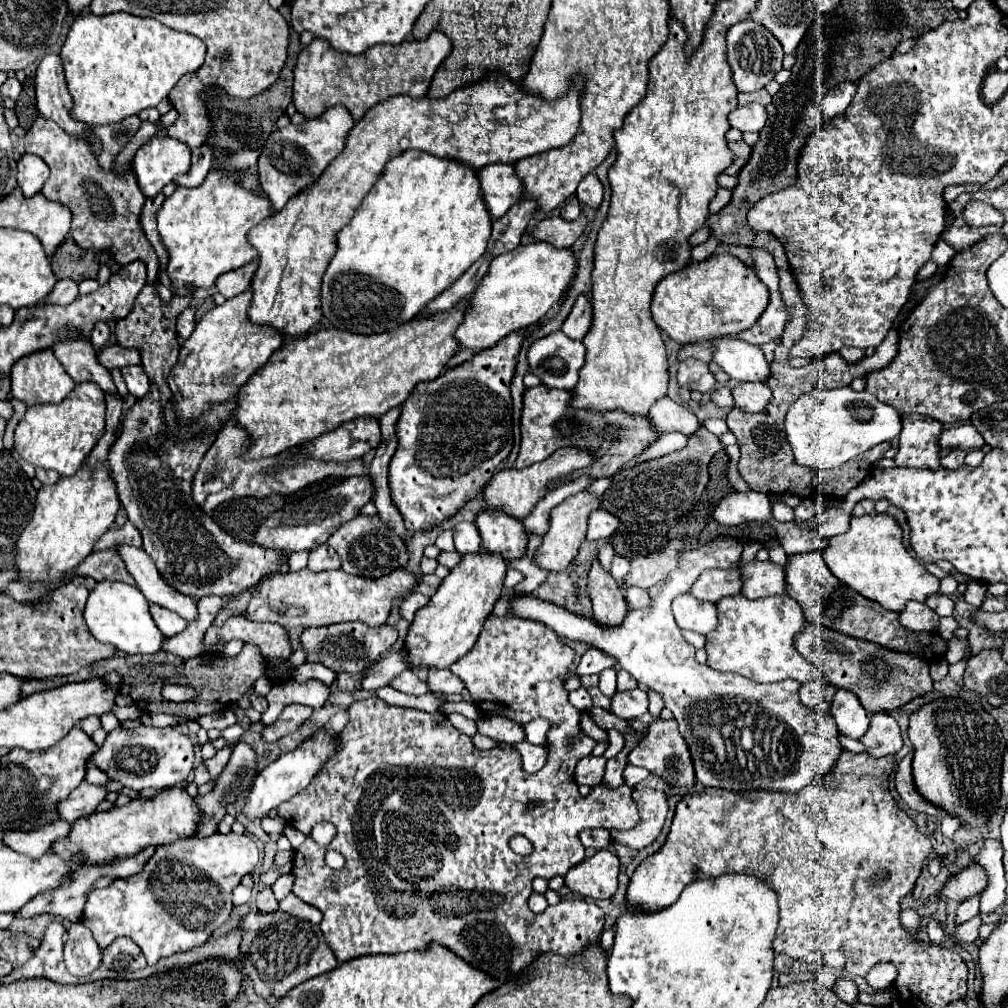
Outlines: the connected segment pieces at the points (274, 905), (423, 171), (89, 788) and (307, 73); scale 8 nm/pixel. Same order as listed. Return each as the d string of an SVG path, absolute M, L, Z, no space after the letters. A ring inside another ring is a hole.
M264 887L262 891L258 891L258 909L262 913L270 913L270 911L278 909L278 901L274 897L272 887Z
M404 151L386 163L354 217L338 231L336 255L322 279L324 319L342 331L386 333L412 321L422 307L450 287L484 251L492 231L478 171L456 159L438 159L424 151Z
M82 781L82 785L76 787L68 799L56 803L56 811L62 821L74 825L80 817L92 815L96 807L104 801L104 797L106 797L104 785L90 785Z
M438 29L424 41L406 39L398 45L376 45L362 55L346 55L336 51L326 39L316 37L302 49L294 67L294 105L308 119L320 117L328 107L344 105L352 111L354 119L360 121L368 109L392 95L426 97L432 75L450 51L452 41Z

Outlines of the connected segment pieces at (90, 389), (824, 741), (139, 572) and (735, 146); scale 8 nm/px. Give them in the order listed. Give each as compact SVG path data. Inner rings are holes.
M78 383L62 403L28 407L26 415L20 419L14 433L16 451L34 467L56 469L60 475L74 475L104 435L104 415L104 391L94 383Z
M716 537L714 541L710 541L708 545L704 545L700 549L684 551L678 567L662 583L648 589L650 607L628 611L624 621L616 627L604 627L604 625L596 623L596 619L592 619L592 617L576 615L576 613L572 613L560 605L554 605L550 601L542 601L534 595L514 595L512 593L508 599L508 609L510 609L512 617L542 623L566 641L580 641L580 643L586 643L594 649L604 651L606 655L614 657L616 663L622 669L626 669L636 681L640 681L642 685L648 685L652 691L660 693L664 699L664 707L668 707L674 713L674 719L680 725L680 735L684 737L688 751L692 755L696 781L702 783L704 787L720 787L720 789L732 789L732 791L766 789L766 791L790 791L790 793L794 793L794 791L800 791L802 787L806 787L818 775L824 775L826 771L830 771L830 767L834 765L834 761L842 753L842 747L838 743L838 727L836 727L832 715L816 711L816 709L806 709L798 697L800 683L794 679L786 679L786 681L778 681L778 683L770 683L770 685L758 685L754 681L742 679L742 675L718 673L718 671L712 671L708 665L700 665L694 659L694 647L684 641L684 637L682 637L682 633L680 633L680 629L672 617L672 611L670 611L670 603L674 601L674 597L688 593L702 571L736 567L740 561L740 555L742 555L742 547L744 545L734 537ZM652 601L660 601L660 607L652 607ZM732 705L736 705L736 711L746 713L746 727L748 729L752 727L750 719L754 719L754 727L752 727L754 745L748 753L738 749L738 757L734 753L734 759L728 759L726 757L726 745L724 745L724 739L720 739L718 725L720 725L720 709L728 709Z
M118 547L118 553L122 555L126 569L136 579L136 587L144 593L144 597L150 603L156 603L160 607L166 607L174 613L178 613L182 619L192 621L196 617L196 603L188 595L180 595L170 587L162 575L158 573L154 561L146 555L146 551L138 547Z
M738 141L738 143L728 143L728 149L732 151L734 161L732 161L732 165L724 173L726 175L736 175L742 169L742 165L746 163L746 159L750 157L750 145L746 145L744 141Z

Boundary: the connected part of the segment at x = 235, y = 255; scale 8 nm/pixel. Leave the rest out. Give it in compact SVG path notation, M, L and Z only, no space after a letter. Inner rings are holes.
M212 169L204 183L194 187L194 189L186 189L186 187L178 187L160 207L158 211L158 231L160 237L164 241L164 245L170 251L170 263L168 263L168 277L172 279L174 287L186 287L186 285L194 285L194 287L212 287L214 281L228 271L234 271L250 261L258 259L258 251L248 243L246 233L258 225L260 221L264 221L266 217L272 215L272 203L264 193L254 193L246 187L240 185L238 179L234 179L234 175L224 175L220 169Z

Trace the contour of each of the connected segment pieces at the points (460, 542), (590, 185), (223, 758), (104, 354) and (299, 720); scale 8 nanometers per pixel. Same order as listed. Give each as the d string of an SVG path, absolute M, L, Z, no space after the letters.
M458 523L454 527L454 545L458 553L476 553L480 551L480 533L474 523Z
M594 173L586 175L576 189L576 197L578 197L580 203L596 209L602 203L602 183L600 183L600 179Z
M224 747L224 749L220 749L212 759L206 759L204 761L204 765L206 765L206 769L210 771L210 775L212 775L212 779L216 779L220 773L222 773L222 769L226 767L226 763L228 763L228 759L230 759L230 747Z
M110 345L98 351L98 363L106 369L122 369L126 365L140 365L140 355L134 349L124 349L120 345Z
M300 703L286 705L282 709L280 717L272 725L264 727L264 731L260 733L262 741L264 743L276 743L280 737L294 733L310 715L312 715L312 707L308 707L308 705L300 705Z

